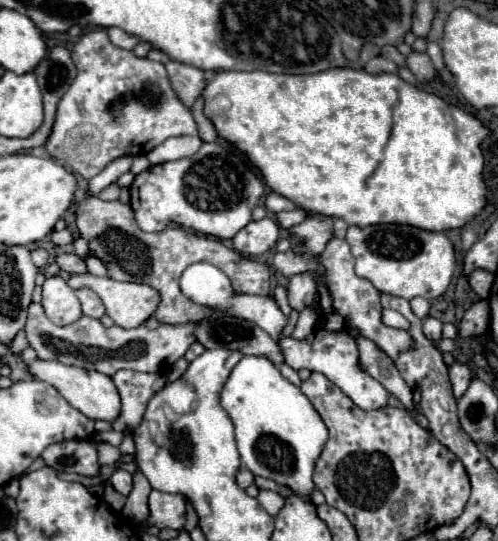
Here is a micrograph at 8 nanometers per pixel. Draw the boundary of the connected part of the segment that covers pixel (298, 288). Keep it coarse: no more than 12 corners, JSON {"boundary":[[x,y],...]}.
{"boundary":[[296,274],[288,282],[290,306],[302,310],[316,294],[314,274]]}

